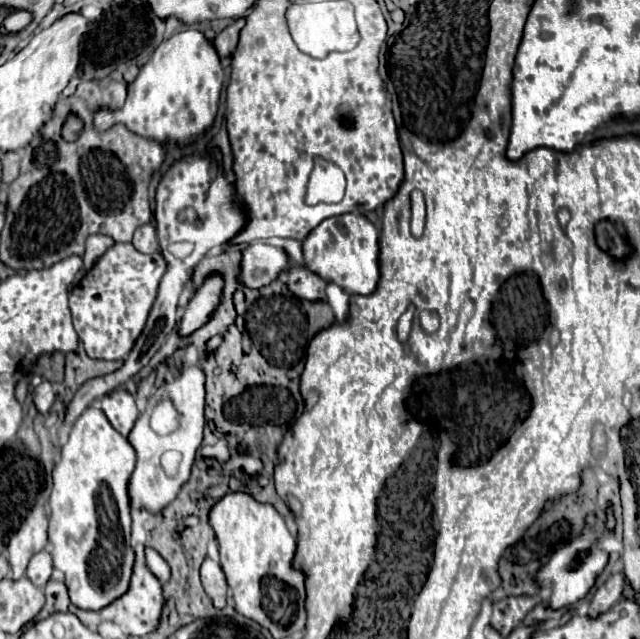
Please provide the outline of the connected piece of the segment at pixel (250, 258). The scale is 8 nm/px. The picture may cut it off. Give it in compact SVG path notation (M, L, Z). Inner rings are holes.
M251 243L241 259L241 283L259 289L277 279L289 265L285 249L269 243Z

